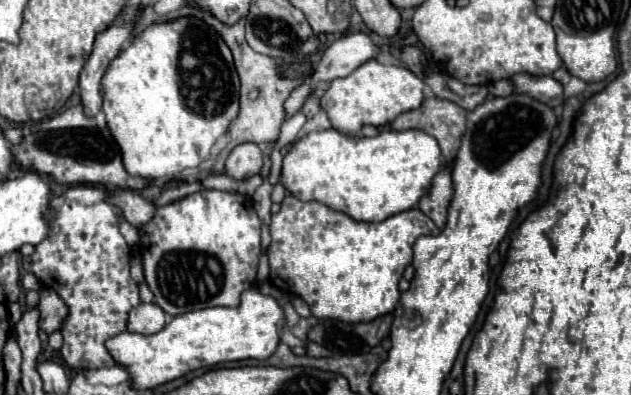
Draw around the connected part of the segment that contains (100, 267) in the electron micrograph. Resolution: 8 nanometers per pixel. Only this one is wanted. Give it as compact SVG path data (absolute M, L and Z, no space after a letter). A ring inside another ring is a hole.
M72 186L60 196L54 196L50 202L52 216L50 216L50 234L36 246L34 254L22 258L22 268L32 270L32 274L44 282L48 288L56 286L58 296L68 306L68 316L64 318L64 324L60 328L64 336L62 344L62 358L70 368L76 370L98 370L106 366L114 366L116 360L106 348L106 340L112 336L118 336L126 332L126 320L130 308L140 304L138 296L138 284L130 276L130 248L120 234L118 216L122 216L122 210L112 204L110 192L106 188L94 188L94 186Z

